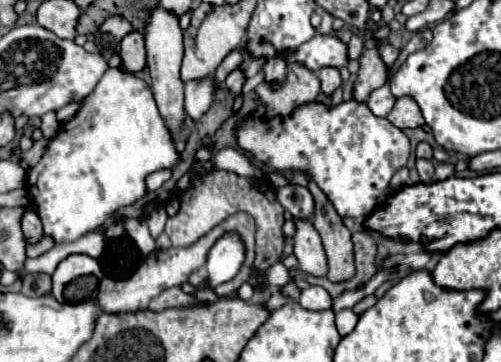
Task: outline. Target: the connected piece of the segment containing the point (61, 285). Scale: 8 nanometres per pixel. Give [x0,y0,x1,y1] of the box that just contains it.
[52,255,102,301]

